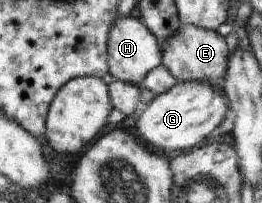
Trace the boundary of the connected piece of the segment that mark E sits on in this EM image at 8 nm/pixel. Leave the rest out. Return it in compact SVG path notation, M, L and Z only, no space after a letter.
M180 25L177 33L162 42L161 65L176 79L176 82L197 82L214 88L220 87L228 64L228 49L224 38L211 30Z

